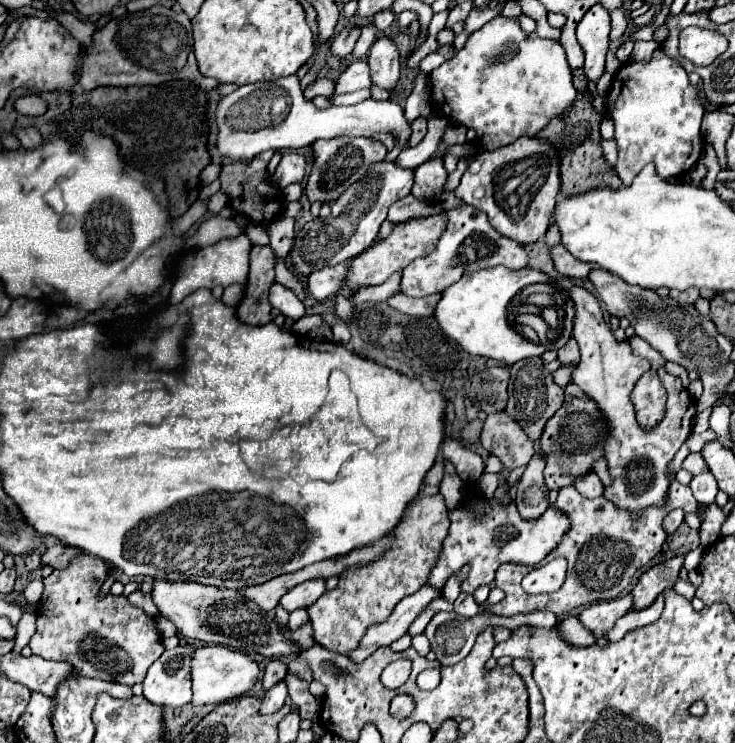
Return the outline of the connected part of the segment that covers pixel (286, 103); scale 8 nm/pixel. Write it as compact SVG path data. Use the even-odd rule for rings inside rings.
M296 76L280 78L274 82L246 84L232 94L220 98L216 106L218 140L216 150L220 156L230 160L252 160L266 150L286 150L310 146L318 138L336 136L376 136L388 132L398 140L402 150L410 148L412 128L404 116L404 110L394 100L362 100L354 106L330 106L324 110L314 108L310 100L304 98L300 82ZM264 90L264 92L258 92Z

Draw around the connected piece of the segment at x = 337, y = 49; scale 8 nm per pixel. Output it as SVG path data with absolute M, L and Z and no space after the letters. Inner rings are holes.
M356 28L356 30L342 30L342 32L334 38L334 42L332 42L332 46L330 46L330 52L332 52L334 56L346 60L346 58L352 54L358 36L360 36L360 30L358 30L358 28Z

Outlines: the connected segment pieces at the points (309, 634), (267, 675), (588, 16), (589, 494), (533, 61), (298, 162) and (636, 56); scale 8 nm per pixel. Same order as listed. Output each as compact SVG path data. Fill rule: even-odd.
M310 622L291 633L291 640L298 644L302 651L312 647L315 643L313 638L313 629Z
M272 658L272 660L266 664L266 670L264 670L264 678L262 678L264 690L272 688L272 686L274 686L276 682L280 682L286 674L288 674L286 662L284 662L282 658Z
M592 6L578 24L578 42L586 52L584 74L588 82L598 82L605 72L608 34L610 34L610 14L600 6Z
M590 472L586 478L578 480L574 486L578 488L578 492L584 498L596 498L596 496L602 496L602 492L604 492L604 484L600 482L600 478L594 472Z
M502 14L496 16L496 18L492 18L492 20L490 20L488 24L484 24L480 30L472 32L472 34L468 36L468 42L464 44L464 48L462 48L460 52L456 52L456 56L454 56L452 60L448 60L448 62L444 62L442 66L438 66L436 70L432 70L432 74L430 74L430 86L432 86L432 106L434 106L434 110L440 112L442 116L446 116L450 122L458 122L458 124L462 124L462 126L466 126L466 128L474 128L474 130L476 130L476 140L478 140L480 148L484 148L484 150L502 148L502 146L514 142L514 140L520 138L520 136L530 136L530 138L538 136L538 134L550 124L550 120L560 118L560 116L564 116L566 112L570 112L570 110L574 108L574 102L576 102L576 88L574 88L574 84L572 84L572 70L568 68L568 62L566 62L566 56L564 56L564 48L560 46L560 42L544 40L544 38L540 38L540 36L534 34L534 32L532 32L532 34L526 34L526 32L516 24L514 18L504 18Z
M288 152L282 156L276 172L274 172L274 180L280 184L280 188L286 188L292 182L300 182L306 174L306 158L296 154L296 152Z
M650 40L650 42L636 42L634 44L634 50L628 58L628 62L650 62L652 60L652 52L658 48L660 44L656 40Z

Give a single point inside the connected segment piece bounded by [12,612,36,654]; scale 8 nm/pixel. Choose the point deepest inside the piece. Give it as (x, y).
(27, 625)

